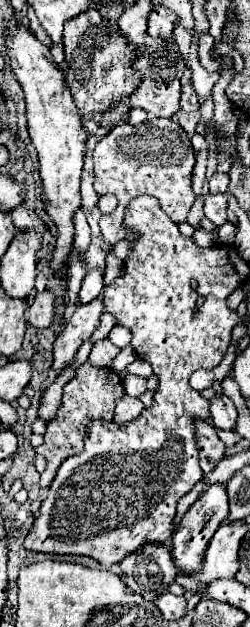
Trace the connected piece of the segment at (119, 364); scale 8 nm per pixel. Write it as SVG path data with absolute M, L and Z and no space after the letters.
M127 346L127 348L123 348L123 350L113 358L111 370L115 370L121 378L125 378L125 376L127 376L127 366L129 366L135 358L137 358L137 356L135 356L135 350L133 350L131 346Z

